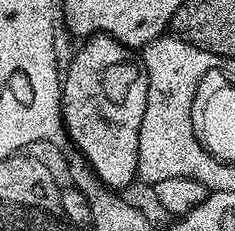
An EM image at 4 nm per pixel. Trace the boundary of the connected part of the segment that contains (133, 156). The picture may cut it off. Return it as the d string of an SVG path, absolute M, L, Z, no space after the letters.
M93 35L82 40L83 48L76 53L71 59L71 64L65 67L65 74L61 79L63 89L63 126L65 135L68 140L75 142L74 150L86 159L87 163L95 171L95 176L102 181L105 187L112 189L124 189L131 182L136 182L139 174L139 130L141 129L141 117L145 117L145 101L149 93L149 85L147 84L147 70L143 68L143 60L132 48L119 43L113 37L108 35Z

